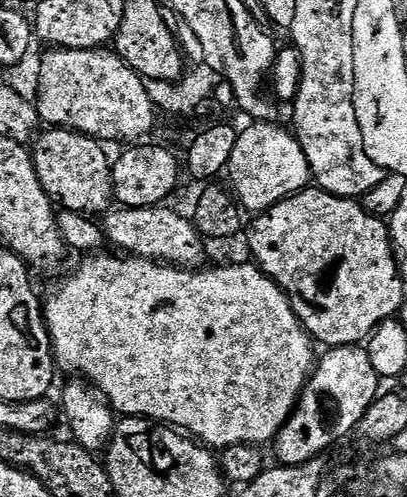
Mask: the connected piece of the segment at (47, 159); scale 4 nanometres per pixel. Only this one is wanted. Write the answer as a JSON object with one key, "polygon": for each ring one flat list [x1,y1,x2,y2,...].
{"polygon":[[51,127,46,131,48,133,40,132,34,138,33,156,37,179,41,179,41,187,48,197,69,213,107,213,113,205,113,194,112,162,103,150,106,148,98,140,72,128]]}

